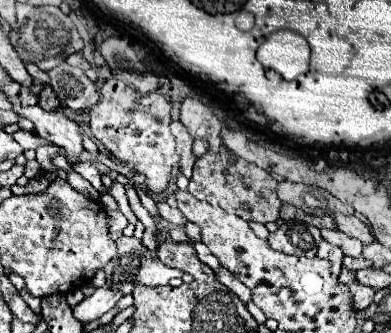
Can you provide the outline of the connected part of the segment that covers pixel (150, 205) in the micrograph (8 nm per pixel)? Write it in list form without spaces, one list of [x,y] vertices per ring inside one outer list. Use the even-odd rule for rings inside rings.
[[[134,186],[136,188],[136,192],[138,192],[138,196],[140,196],[140,200],[142,200],[142,206],[154,216],[154,218],[158,218],[158,206],[156,206],[156,202],[154,202],[154,198],[152,196],[148,196],[144,190],[140,190],[138,186]]]

